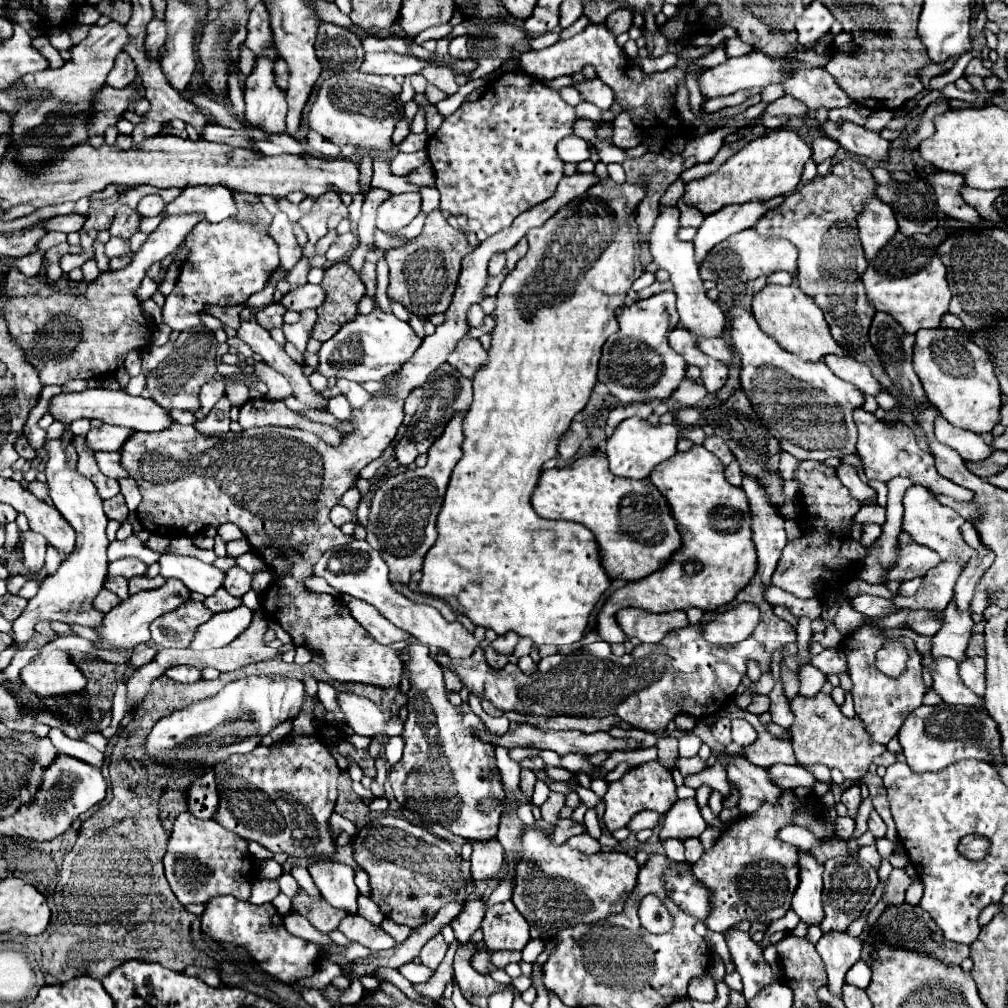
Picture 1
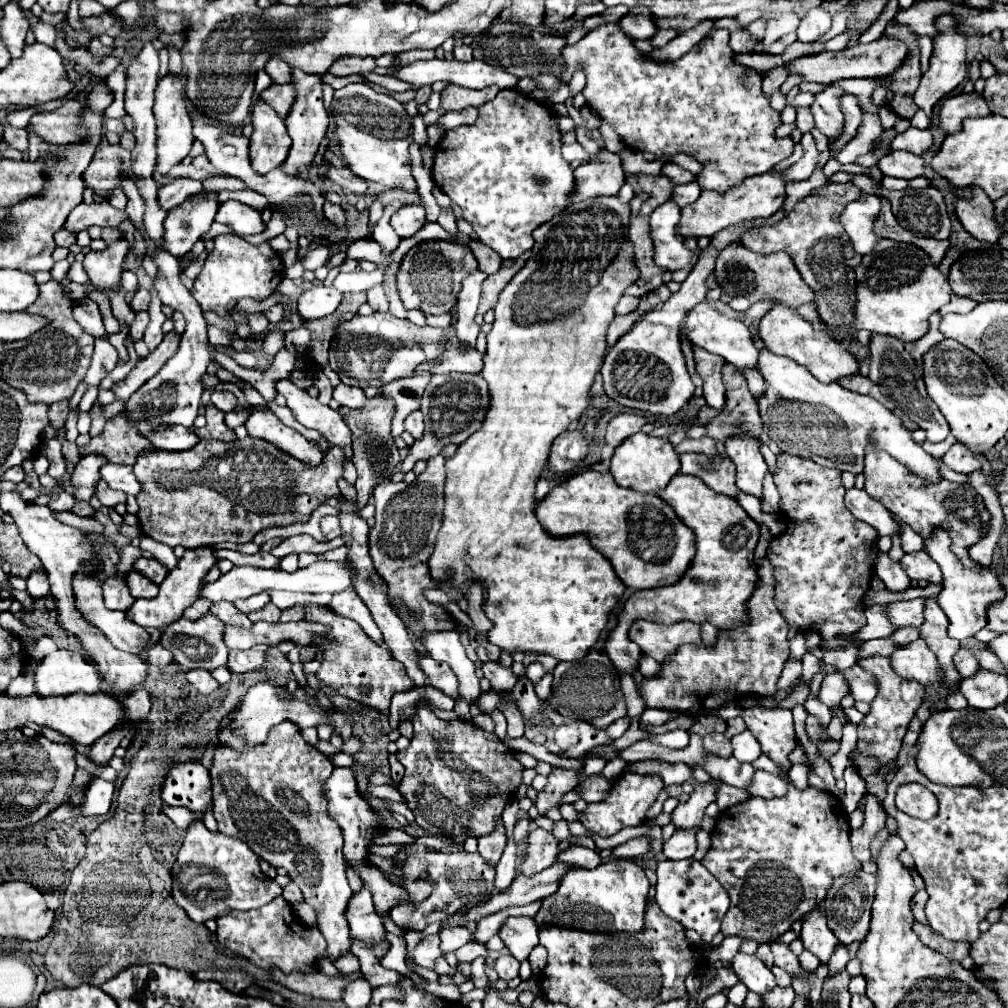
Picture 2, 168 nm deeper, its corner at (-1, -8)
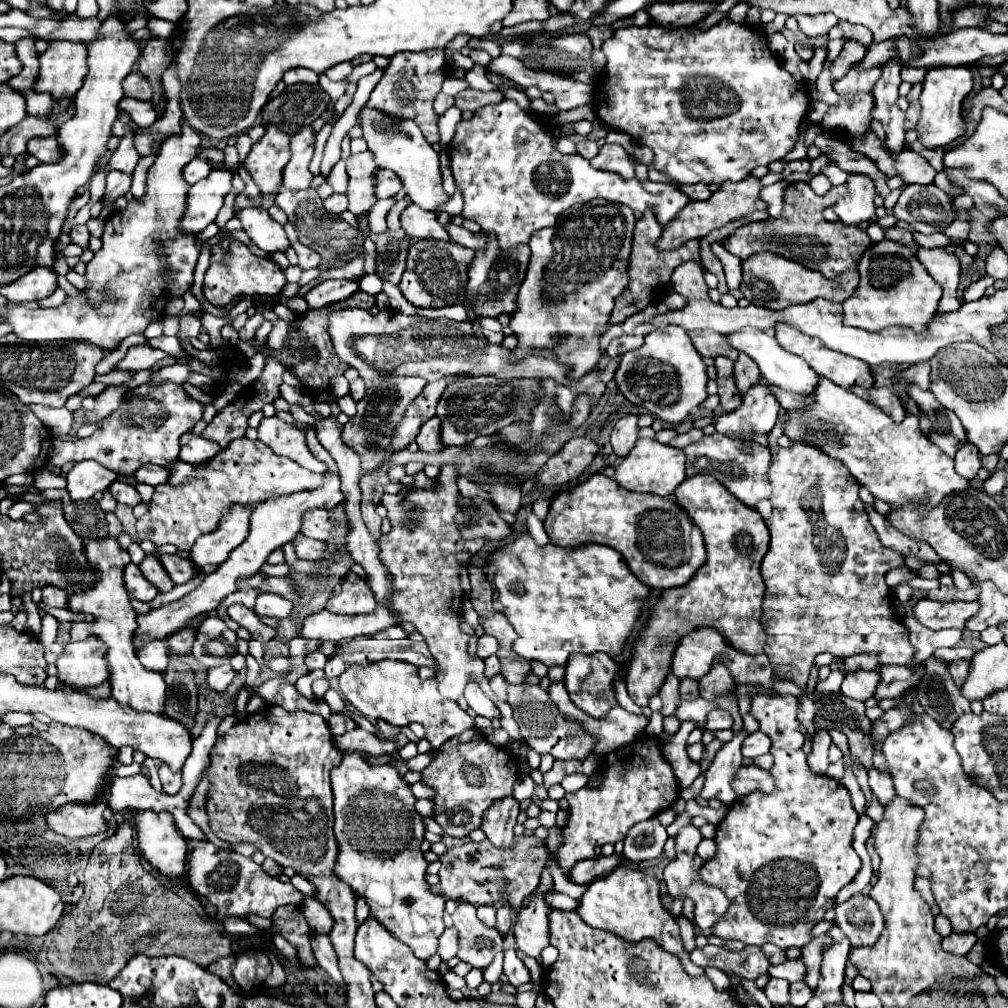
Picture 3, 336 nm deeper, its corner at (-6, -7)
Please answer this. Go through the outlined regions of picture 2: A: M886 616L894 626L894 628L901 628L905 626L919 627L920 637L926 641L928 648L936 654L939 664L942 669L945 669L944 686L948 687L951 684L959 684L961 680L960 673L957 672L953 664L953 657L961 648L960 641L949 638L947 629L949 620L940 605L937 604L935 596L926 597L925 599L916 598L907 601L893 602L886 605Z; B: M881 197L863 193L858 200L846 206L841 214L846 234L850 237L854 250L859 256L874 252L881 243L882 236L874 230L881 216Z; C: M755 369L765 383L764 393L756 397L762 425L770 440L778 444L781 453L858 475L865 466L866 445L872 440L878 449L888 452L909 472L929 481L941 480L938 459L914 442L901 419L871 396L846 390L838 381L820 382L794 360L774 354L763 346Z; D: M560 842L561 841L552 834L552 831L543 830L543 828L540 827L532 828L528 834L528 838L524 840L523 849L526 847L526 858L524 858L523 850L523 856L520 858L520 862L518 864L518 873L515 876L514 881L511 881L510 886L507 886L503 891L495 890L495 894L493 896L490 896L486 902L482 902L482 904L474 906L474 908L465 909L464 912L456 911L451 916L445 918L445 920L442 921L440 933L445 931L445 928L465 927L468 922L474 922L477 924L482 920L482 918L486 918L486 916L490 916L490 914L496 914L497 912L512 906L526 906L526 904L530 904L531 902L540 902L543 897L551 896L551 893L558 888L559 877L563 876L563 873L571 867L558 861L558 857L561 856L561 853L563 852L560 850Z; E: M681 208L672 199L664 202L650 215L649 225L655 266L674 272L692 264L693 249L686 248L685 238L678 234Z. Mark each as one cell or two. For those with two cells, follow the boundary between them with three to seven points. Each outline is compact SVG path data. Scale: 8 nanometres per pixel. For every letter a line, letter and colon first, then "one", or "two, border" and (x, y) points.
A: two, border (923, 599), (922, 613), (920, 626)
B: one
C: one
D: two, border (558, 862), (529, 875), (518, 872)
E: one

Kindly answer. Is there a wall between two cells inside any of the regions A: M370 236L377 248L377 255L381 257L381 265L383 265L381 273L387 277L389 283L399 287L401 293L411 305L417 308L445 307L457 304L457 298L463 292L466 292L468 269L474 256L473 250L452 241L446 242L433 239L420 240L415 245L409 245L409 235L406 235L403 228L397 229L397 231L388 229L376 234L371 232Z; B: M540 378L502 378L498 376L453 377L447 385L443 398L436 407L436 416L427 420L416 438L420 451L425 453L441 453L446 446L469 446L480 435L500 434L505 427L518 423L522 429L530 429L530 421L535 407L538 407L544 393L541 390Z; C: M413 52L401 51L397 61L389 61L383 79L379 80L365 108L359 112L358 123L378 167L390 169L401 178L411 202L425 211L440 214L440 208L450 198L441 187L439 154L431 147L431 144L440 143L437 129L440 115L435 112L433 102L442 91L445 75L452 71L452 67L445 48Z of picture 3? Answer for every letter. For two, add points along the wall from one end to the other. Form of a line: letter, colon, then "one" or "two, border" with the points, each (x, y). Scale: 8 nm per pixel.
A: two, border (410, 245), (407, 249), (405, 268), (399, 285)
B: two, border (436, 415), (441, 423), (441, 441), (446, 445)
C: two, border (365, 106), (380, 110), (393, 118), (412, 120), (430, 144)

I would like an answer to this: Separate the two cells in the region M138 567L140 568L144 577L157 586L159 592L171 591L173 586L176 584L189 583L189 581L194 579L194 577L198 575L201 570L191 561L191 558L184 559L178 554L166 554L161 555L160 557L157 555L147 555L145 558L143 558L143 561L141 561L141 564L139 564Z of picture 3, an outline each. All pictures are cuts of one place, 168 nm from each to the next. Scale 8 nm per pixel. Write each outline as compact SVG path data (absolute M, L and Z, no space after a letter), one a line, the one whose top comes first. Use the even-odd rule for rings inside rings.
M178 554L161 555L160 561L165 570L167 570L167 574L169 574L171 580L176 584L189 583L201 570L191 561L191 558L184 559Z
M147 555L138 567L144 577L157 586L159 592L171 591L173 586L176 585L171 580L171 577L169 577L169 574L167 574L167 570L165 570L165 567L163 567L160 561L160 557L157 555Z

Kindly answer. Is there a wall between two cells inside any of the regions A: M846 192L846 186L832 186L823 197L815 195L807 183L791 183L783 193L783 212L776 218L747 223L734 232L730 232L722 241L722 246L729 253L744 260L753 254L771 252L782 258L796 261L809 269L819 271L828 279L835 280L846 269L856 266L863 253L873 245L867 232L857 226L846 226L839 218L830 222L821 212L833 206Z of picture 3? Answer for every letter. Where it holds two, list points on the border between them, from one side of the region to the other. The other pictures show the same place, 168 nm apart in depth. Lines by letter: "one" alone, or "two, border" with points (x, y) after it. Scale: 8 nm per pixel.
A: one

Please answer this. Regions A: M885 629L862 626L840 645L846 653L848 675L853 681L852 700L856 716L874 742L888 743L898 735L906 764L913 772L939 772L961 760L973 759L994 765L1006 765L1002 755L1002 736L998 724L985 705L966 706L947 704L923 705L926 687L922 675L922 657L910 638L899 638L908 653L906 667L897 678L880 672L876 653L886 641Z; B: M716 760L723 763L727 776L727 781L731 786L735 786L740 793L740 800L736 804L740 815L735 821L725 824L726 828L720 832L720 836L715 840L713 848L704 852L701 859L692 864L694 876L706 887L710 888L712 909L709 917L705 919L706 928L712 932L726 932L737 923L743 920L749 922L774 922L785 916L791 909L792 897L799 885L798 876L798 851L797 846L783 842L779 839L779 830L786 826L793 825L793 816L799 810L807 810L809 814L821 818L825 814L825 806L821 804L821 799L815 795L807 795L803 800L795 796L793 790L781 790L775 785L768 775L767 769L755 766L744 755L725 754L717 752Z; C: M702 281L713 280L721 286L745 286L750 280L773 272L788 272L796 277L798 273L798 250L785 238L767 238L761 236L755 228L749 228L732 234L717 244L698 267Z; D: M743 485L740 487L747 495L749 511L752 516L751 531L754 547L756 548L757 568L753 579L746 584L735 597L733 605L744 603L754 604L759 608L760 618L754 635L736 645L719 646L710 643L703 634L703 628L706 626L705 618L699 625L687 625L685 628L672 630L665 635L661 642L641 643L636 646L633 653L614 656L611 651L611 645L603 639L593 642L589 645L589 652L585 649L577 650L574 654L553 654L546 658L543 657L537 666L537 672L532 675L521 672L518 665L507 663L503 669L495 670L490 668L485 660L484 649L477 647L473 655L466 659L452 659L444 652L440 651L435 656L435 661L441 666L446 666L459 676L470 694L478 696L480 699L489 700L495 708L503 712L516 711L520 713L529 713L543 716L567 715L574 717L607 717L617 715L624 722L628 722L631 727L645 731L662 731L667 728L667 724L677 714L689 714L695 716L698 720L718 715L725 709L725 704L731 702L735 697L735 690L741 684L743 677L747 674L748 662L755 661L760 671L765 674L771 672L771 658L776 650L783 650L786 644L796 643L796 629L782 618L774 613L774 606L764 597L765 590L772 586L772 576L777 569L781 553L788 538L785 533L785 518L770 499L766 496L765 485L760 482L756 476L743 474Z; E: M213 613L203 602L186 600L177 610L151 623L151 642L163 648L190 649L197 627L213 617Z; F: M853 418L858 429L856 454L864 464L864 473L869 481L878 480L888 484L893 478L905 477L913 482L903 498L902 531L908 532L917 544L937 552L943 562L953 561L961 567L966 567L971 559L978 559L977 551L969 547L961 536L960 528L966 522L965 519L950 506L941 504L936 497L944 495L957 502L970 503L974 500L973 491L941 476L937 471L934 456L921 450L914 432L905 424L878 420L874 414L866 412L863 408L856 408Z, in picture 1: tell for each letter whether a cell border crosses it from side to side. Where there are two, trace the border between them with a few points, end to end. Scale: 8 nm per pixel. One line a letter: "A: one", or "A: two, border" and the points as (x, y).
A: two, border (922, 705), (917, 707), (902, 722), (898, 734)
B: two, border (782, 790), (775, 803), (763, 802), (750, 814), (740, 815)
C: one
D: one
E: one
F: two, border (913, 485), (922, 485), (935, 497)

